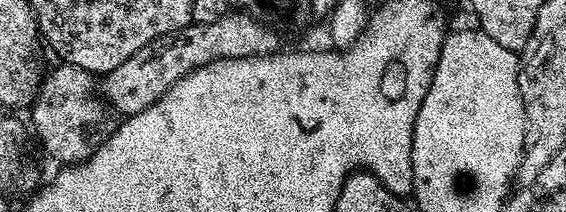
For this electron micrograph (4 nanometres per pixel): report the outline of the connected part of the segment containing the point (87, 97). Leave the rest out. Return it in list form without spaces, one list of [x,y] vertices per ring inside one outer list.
[[[63,62],[55,66],[49,76],[47,73],[43,77],[40,91],[30,105],[30,128],[36,131],[41,146],[57,160],[57,165],[83,164],[112,135],[114,112],[98,95],[93,73]]]

